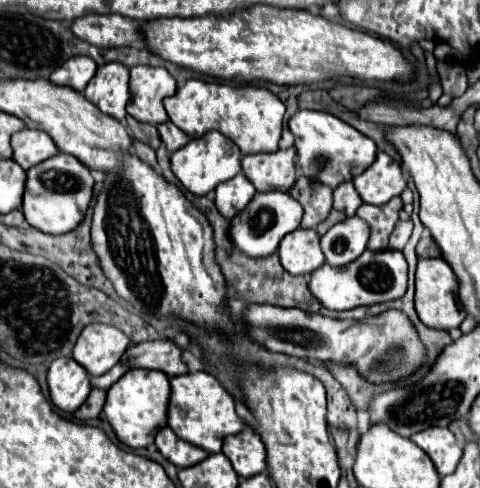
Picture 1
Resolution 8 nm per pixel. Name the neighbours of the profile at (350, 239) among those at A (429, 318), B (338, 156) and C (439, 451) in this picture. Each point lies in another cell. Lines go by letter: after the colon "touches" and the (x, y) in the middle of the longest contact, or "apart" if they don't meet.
A: apart
B: apart
C: apart

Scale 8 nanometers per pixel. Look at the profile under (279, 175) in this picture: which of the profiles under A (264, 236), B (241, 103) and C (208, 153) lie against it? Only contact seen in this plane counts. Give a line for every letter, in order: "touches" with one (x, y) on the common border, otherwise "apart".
A: touches (272, 190)
B: touches (259, 152)
C: touches (240, 164)

